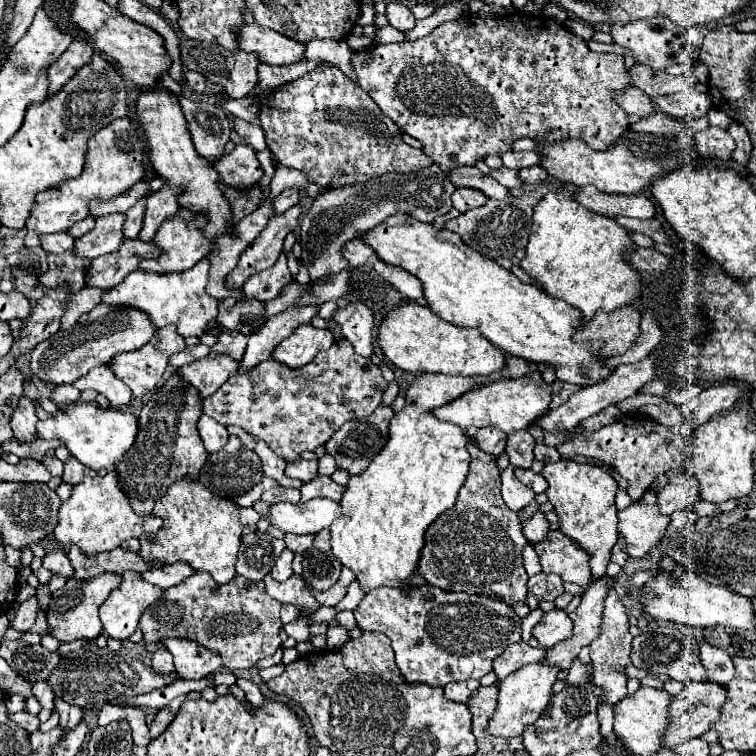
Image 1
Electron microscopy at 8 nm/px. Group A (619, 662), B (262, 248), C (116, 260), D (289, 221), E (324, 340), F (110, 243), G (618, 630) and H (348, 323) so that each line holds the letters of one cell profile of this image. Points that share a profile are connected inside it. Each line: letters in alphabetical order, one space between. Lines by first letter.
A G
B D
C
E
F
H

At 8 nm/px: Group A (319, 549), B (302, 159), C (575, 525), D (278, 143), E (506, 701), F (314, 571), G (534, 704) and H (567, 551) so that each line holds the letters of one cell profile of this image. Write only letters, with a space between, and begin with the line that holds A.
A F
B D
C
E G
H

